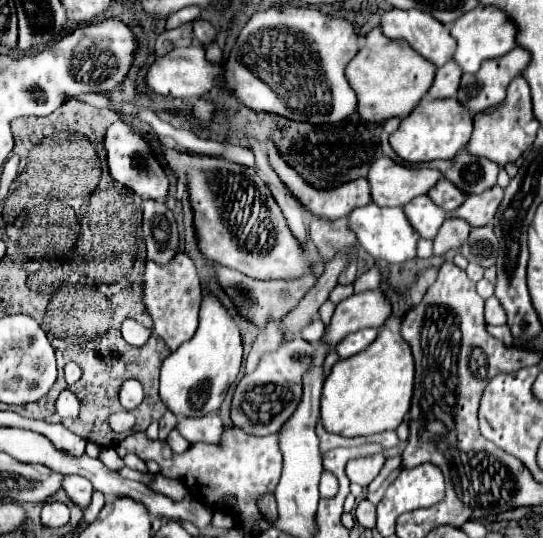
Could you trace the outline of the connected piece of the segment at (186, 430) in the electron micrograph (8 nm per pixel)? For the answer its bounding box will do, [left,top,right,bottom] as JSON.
[175,413,223,443]

